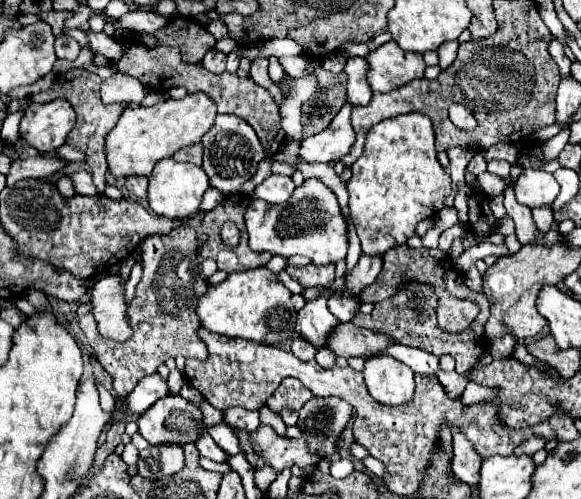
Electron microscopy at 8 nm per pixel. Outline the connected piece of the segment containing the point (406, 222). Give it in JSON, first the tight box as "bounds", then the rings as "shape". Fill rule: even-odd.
{"bounds":[347,113,453,255],"shape":[[[421,113],[393,117],[371,127],[365,151],[351,171],[353,177],[347,181],[349,215],[367,255],[407,243],[423,219],[435,217],[445,207],[445,199],[453,191],[451,177],[437,159],[433,123]]]}

